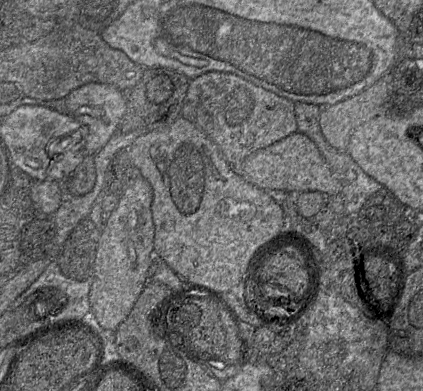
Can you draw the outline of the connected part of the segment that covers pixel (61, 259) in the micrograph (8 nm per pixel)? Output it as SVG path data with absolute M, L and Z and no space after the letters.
M89 219L73 229L56 258L62 273L75 280L93 277L93 263L101 231Z

